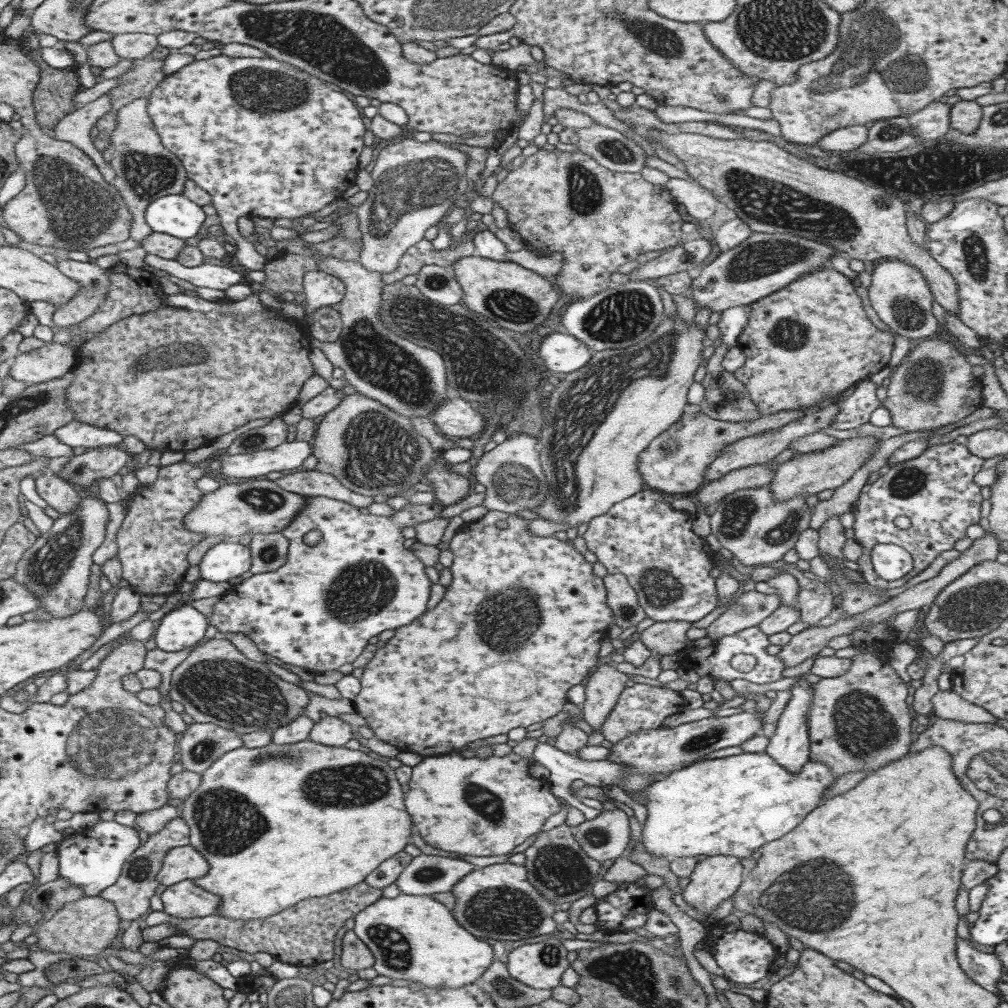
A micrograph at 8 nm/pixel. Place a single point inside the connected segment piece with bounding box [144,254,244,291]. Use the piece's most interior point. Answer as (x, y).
(205, 275)

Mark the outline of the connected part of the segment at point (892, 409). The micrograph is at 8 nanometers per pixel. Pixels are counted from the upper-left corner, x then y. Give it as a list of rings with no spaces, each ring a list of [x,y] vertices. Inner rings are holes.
[[[925,338],[889,374],[886,396],[880,406],[889,411],[891,426],[906,432],[931,430],[965,418],[982,407],[981,380],[971,374],[971,365],[953,345]]]

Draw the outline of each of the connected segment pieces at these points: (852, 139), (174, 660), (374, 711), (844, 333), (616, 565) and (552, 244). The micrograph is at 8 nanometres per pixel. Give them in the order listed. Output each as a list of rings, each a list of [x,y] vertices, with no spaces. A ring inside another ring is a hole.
[[[851,125],[836,128],[823,136],[820,136],[814,145],[815,150],[832,150],[833,152],[855,151],[865,142],[867,128],[864,125]]]
[[[203,638],[199,643],[195,643],[193,646],[177,652],[164,652],[157,648],[146,652],[142,668],[156,670],[160,674],[160,681],[156,689],[159,691],[161,697],[169,697],[168,690],[173,669],[187,658],[195,646],[204,644],[207,641]]]
[[[487,511],[484,516],[473,523],[465,523],[456,531],[449,544],[452,564],[448,566],[451,571],[451,582],[445,588],[442,599],[431,609],[427,609],[421,616],[412,620],[405,626],[394,629],[394,634],[385,645],[377,649],[366,666],[362,668],[360,691],[352,700],[354,712],[364,718],[366,726],[373,731],[375,738],[395,746],[403,751],[415,752],[421,757],[442,755],[458,752],[469,742],[506,734],[511,728],[525,728],[535,722],[543,722],[546,718],[555,716],[566,703],[565,692],[585,680],[591,668],[598,659],[599,642],[607,636],[607,628],[613,622],[612,610],[606,605],[606,591],[603,580],[593,575],[592,565],[585,562],[583,555],[573,549],[570,542],[561,535],[535,536],[527,531],[529,520],[523,520],[515,514],[505,512]],[[495,629],[503,630],[502,635],[493,636]]]
[[[821,267],[818,271],[811,271],[802,274],[797,280],[793,280],[792,283],[786,284],[779,290],[764,296],[762,299],[756,300],[749,304],[749,318],[747,318],[745,326],[741,329],[741,332],[737,337],[737,346],[741,349],[741,352],[745,355],[744,364],[740,370],[734,371],[734,377],[744,384],[747,389],[749,398],[752,403],[755,404],[757,410],[763,415],[773,415],[779,411],[794,411],[797,409],[809,410],[813,408],[819,401],[825,399],[831,399],[835,402],[835,397],[843,392],[849,386],[857,383],[865,377],[869,377],[870,374],[879,372],[881,368],[887,366],[888,360],[893,348],[893,337],[888,330],[877,330],[874,324],[867,318],[863,307],[861,305],[861,299],[857,297],[855,293],[855,287],[850,283],[843,274],[835,271],[833,267]]]
[[[643,488],[633,496],[613,504],[607,513],[593,518],[582,537],[587,551],[592,552],[596,562],[605,567],[607,575],[619,573],[625,576],[645,616],[655,622],[682,620],[691,624],[707,616],[717,606],[716,581],[709,576],[713,567],[711,552],[706,547],[705,540],[691,531],[695,516],[672,509],[667,499],[659,491]]]
[[[539,149],[497,183],[489,197],[506,212],[508,227],[518,232],[525,249],[541,257],[553,253],[560,255],[562,263],[554,286],[559,292],[574,294],[581,299],[611,286],[609,276],[617,272],[621,264],[635,260],[639,254],[675,246],[684,222],[663,185],[649,184],[639,173],[610,172],[578,150]]]

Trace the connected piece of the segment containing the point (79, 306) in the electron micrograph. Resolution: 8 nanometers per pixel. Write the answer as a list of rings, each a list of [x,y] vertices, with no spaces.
[[[56,258],[54,264],[59,272],[75,281],[80,287],[78,293],[61,308],[53,312],[51,321],[55,326],[67,327],[78,324],[91,316],[104,301],[108,291],[106,270],[95,263]]]

